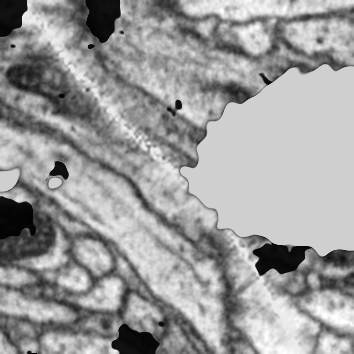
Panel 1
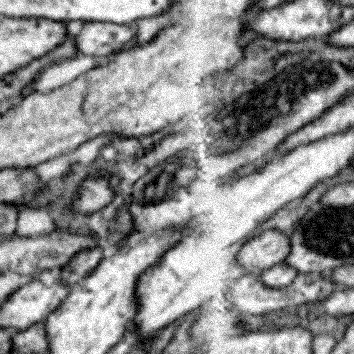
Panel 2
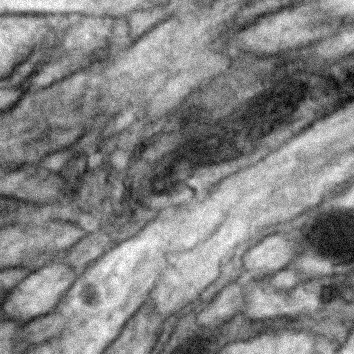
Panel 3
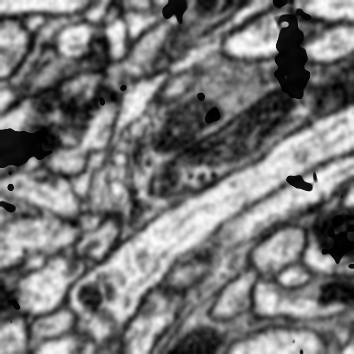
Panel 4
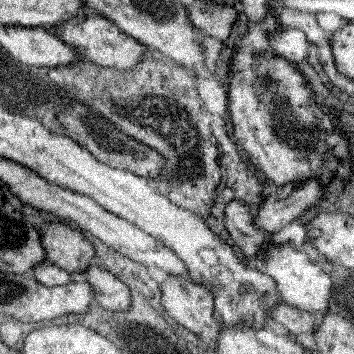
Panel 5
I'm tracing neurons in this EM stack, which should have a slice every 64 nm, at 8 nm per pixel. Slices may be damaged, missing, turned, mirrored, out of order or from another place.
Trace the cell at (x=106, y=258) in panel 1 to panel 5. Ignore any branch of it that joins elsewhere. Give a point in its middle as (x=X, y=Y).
(x=63, y=247)

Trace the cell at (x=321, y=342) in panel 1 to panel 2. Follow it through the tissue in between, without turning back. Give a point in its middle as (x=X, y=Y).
(x=33, y=341)

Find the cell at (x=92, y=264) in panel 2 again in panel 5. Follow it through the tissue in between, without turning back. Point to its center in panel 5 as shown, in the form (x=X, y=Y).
(x=237, y=219)

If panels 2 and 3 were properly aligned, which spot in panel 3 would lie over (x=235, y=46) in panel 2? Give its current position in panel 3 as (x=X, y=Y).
(x=236, y=52)

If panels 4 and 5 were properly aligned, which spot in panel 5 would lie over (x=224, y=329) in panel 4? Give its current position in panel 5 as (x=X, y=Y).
(x=129, y=329)

